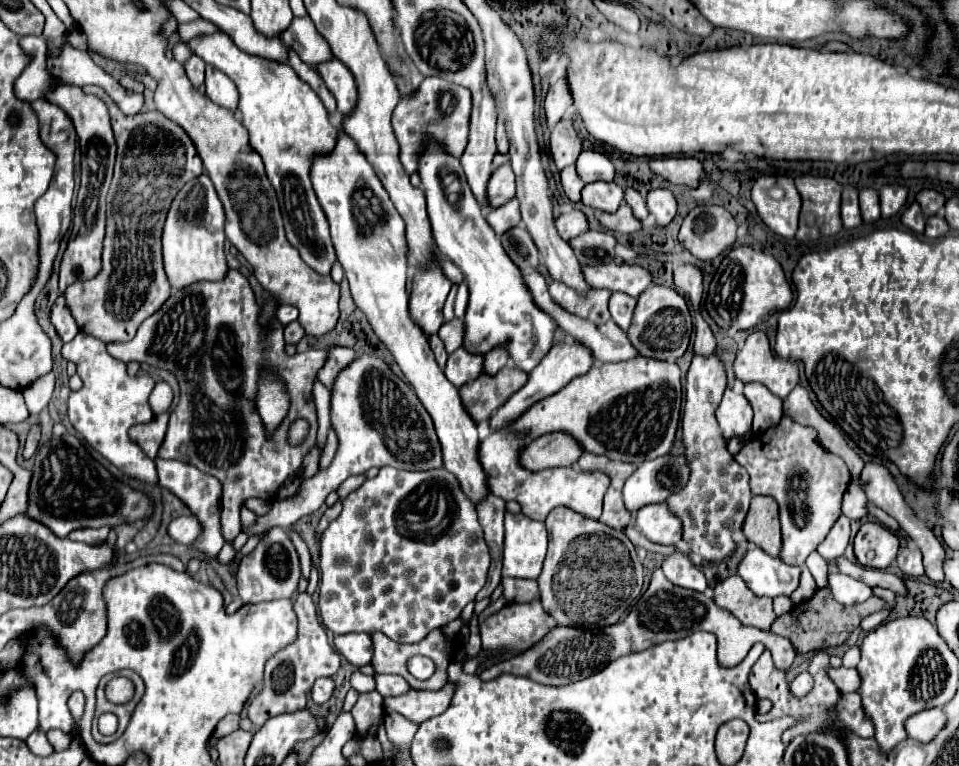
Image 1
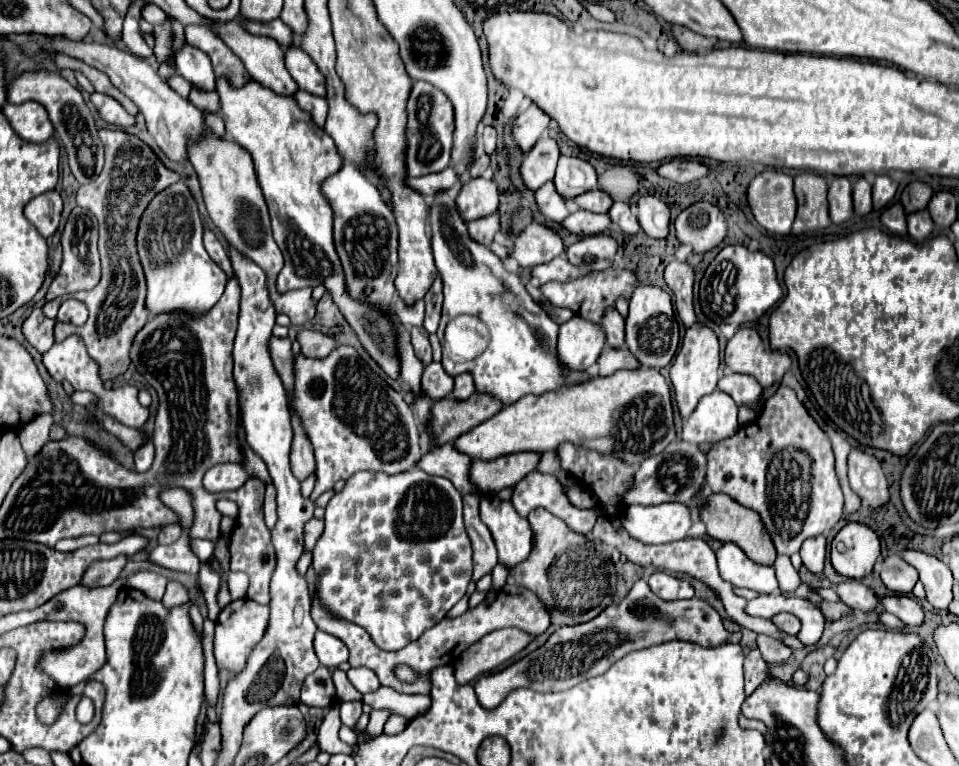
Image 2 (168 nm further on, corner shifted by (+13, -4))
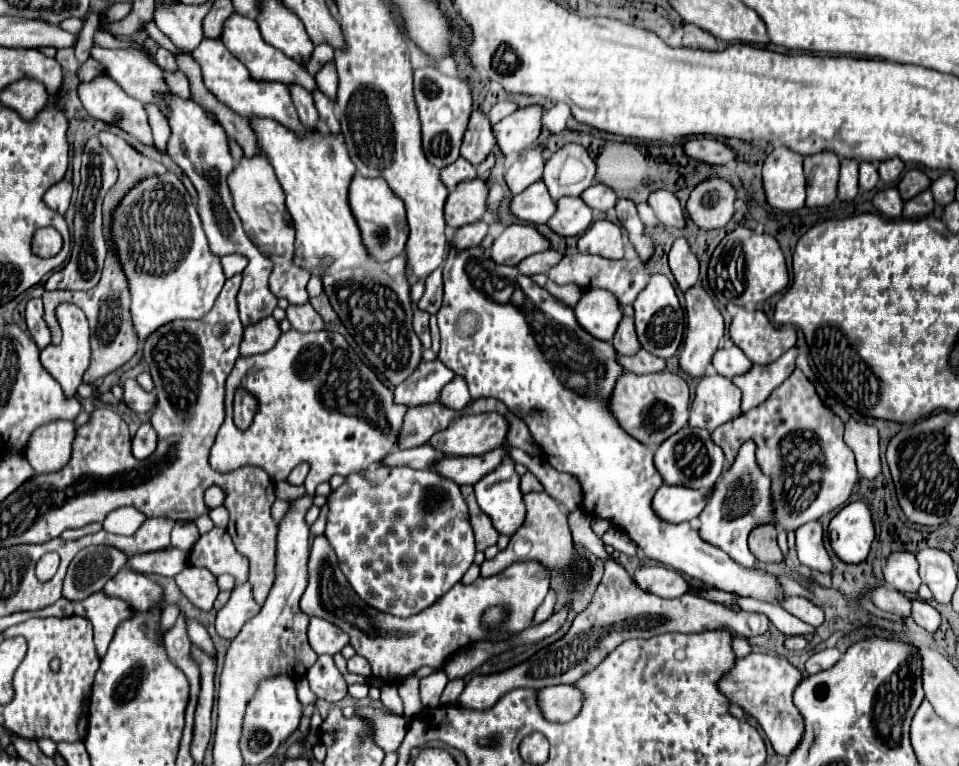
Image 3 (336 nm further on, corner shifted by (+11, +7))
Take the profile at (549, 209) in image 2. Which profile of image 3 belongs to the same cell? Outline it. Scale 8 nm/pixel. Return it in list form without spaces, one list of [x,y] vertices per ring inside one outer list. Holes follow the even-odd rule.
[[[537,181],[535,185],[529,185],[523,193],[511,199],[509,211],[523,223],[543,225],[555,213],[555,201],[547,193],[547,187],[543,185],[543,181]]]

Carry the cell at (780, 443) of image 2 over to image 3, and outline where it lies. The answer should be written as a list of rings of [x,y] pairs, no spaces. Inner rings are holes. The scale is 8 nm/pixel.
[[[795,369],[787,381],[777,387],[763,405],[757,405],[755,409],[741,413],[737,419],[717,427],[711,433],[713,441],[723,449],[725,459],[731,463],[735,459],[735,453],[739,451],[739,445],[747,439],[753,439],[757,443],[757,461],[759,467],[765,473],[771,473],[773,479],[773,505],[775,505],[775,519],[777,525],[783,529],[799,529],[803,523],[817,521],[819,517],[831,513],[833,509],[839,509],[849,499],[853,485],[857,483],[857,467],[853,451],[843,441],[843,421],[823,405],[819,399],[813,383],[803,375],[801,369]]]

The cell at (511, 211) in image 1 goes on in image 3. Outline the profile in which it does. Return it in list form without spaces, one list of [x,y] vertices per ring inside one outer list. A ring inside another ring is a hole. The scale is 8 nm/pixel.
[[[477,221],[477,223],[471,223],[471,225],[465,225],[461,229],[457,229],[449,241],[449,245],[453,249],[471,249],[471,247],[477,247],[483,237],[487,235],[487,229],[489,225],[485,221]]]

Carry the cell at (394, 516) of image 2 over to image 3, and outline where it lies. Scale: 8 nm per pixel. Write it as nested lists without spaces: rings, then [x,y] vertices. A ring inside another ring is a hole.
[[[373,465],[363,473],[347,477],[345,483],[329,495],[325,537],[331,541],[331,547],[339,557],[339,567],[355,593],[367,601],[367,605],[395,617],[411,617],[423,611],[427,605],[433,605],[465,575],[475,555],[473,529],[459,485],[439,477],[431,469],[387,469]]]

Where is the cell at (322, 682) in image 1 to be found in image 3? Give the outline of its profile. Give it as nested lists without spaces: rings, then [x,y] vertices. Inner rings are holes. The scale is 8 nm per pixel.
[[[319,655],[315,665],[307,671],[311,691],[329,703],[337,703],[347,695],[347,683],[335,667],[331,655]]]

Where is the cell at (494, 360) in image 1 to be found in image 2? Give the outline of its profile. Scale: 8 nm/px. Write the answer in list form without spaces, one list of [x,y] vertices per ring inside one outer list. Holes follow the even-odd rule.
[[[463,372],[459,376],[455,376],[455,390],[453,396],[457,396],[457,400],[465,400],[475,392],[475,384],[473,384],[473,376],[469,372]]]

